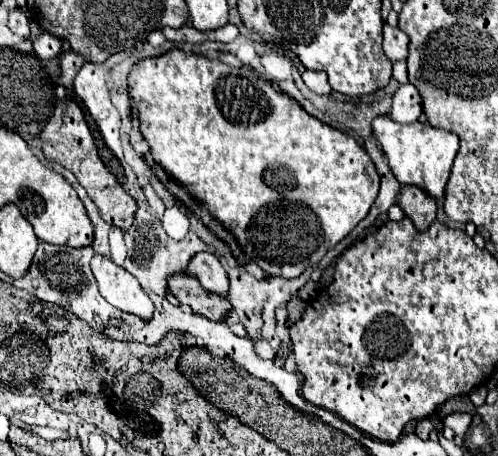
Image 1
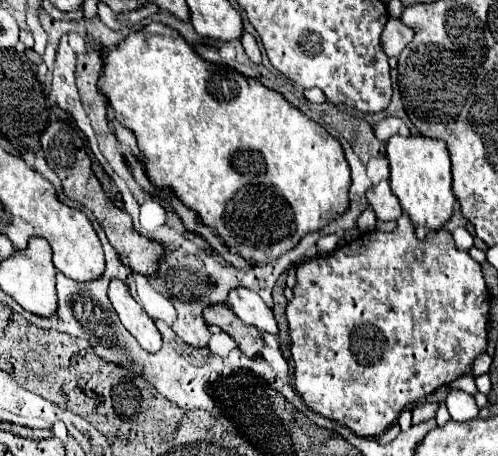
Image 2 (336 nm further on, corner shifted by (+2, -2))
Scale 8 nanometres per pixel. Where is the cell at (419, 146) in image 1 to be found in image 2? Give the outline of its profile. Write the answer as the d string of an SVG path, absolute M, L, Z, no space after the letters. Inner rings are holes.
M392 136L386 144L386 156L390 164L390 188L398 196L402 210L408 214L418 240L444 228L452 218L456 200L452 194L452 170L446 144L426 136Z

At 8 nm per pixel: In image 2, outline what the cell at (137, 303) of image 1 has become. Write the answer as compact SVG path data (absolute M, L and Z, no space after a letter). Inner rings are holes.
M118 278L110 282L108 288L110 302L120 316L120 322L126 330L140 342L140 346L148 352L158 352L162 346L162 336L154 324L154 320L144 312L144 308L130 296L126 284Z

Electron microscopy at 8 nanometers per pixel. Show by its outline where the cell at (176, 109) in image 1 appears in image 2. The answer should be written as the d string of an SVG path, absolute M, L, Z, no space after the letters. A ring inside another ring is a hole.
M150 22L142 30L132 32L114 50L108 50L104 54L104 64L102 64L102 72L100 72L100 80L98 80L98 90L108 100L108 106L114 110L116 120L122 126L126 126L126 128L130 128L134 132L134 136L138 140L138 146L142 150L142 156L144 156L144 172L146 172L148 180L158 190L170 190L184 206L198 212L200 220L206 226L214 228L218 232L218 236L224 240L224 244L230 250L236 250L246 260L256 260L256 262L262 262L262 264L274 262L278 256L292 250L300 242L300 238L304 234L314 232L314 230L322 230L328 222L342 216L346 212L346 208L348 208L350 168L346 164L342 146L340 146L340 142L336 138L332 138L320 124L316 124L306 114L302 114L296 106L292 106L282 94L262 86L258 80L246 78L246 76L238 74L232 68L222 68L218 64L210 64L210 62L202 60L184 42L184 38L176 30L172 30L172 28L168 28L168 26L160 24L160 22Z

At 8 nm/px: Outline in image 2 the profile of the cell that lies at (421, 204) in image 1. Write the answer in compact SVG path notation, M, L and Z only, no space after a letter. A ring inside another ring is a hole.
M382 180L376 186L370 186L366 192L366 200L376 212L376 218L380 220L398 220L398 216L402 216L402 206L398 204L398 198L390 190L388 180Z

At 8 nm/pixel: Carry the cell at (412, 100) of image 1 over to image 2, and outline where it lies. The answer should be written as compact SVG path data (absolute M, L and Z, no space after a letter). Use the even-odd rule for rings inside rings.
M388 116L388 118L384 118L384 120L378 122L378 126L374 128L374 134L376 134L376 138L378 138L380 142L388 142L388 138L394 136L394 134L398 134L398 136L408 136L410 130L408 130L408 126L406 126L400 118Z

